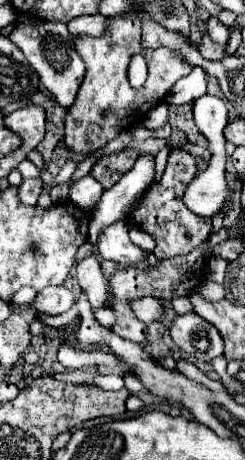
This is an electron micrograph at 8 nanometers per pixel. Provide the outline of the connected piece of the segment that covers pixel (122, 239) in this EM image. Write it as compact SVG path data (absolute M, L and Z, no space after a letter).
M118 220L100 232L98 252L104 260L114 260L126 268L136 266L138 262L146 260L146 250L130 242L128 224L124 220Z

